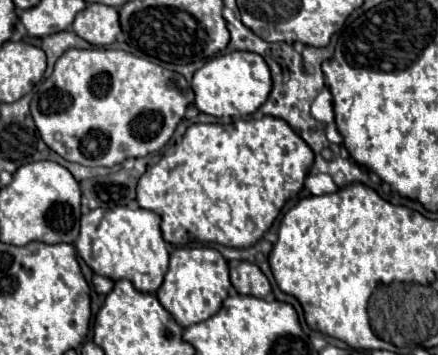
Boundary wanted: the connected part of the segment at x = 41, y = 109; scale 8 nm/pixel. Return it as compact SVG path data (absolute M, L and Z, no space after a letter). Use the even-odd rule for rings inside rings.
M69 49L67 53L63 53L57 59L51 77L45 79L45 81L41 81L37 85L35 95L31 99L31 115L33 115L35 127L39 129L43 141L47 143L47 147L51 147L63 159L73 161L73 163L79 163L79 165L85 165L85 167L99 167L99 165L113 167L113 165L119 165L121 161L125 161L127 157L145 157L149 153L159 151L171 139L171 135L173 135L177 123L183 119L185 109L187 109L189 103L193 103L193 89L189 87L189 83L185 81L185 77L179 75L179 73L175 73L175 71L163 69L161 65L155 65L155 63L151 63L147 59L141 59L137 55L131 55L127 51L117 51L117 49Z

